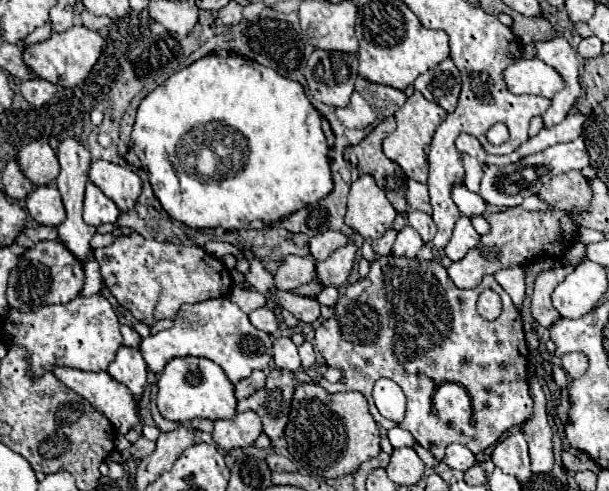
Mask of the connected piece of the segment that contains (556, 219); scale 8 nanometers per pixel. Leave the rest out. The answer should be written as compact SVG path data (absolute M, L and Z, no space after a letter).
M570 170L542 184L542 188L538 190L538 198L546 202L550 210L530 212L524 210L522 206L514 206L504 212L482 214L490 224L490 232L482 234L480 244L468 250L468 254L462 260L454 262L448 268L448 276L458 288L476 288L486 274L496 274L504 268L536 262L540 258L554 256L556 252L560 252L560 256L568 252L568 248L578 238L578 226L574 222L574 214L586 212L592 202L592 188L588 180L582 176L580 170Z

